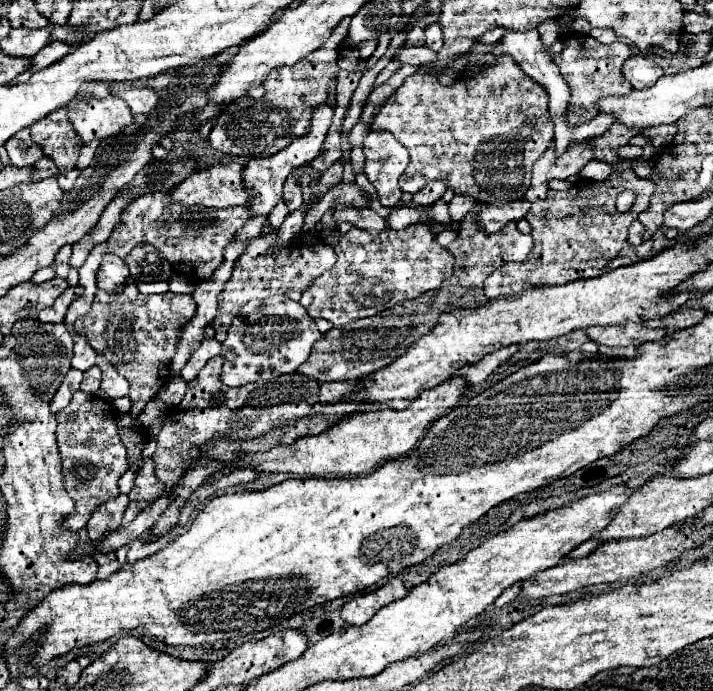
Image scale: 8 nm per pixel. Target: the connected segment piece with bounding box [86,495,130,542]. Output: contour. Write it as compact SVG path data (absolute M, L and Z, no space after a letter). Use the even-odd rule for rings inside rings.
M120 495L114 501L102 503L94 509L94 513L86 525L88 535L93 542L100 541L107 531L120 527L120 521L122 521L122 515L124 515L128 503L130 503L128 495Z

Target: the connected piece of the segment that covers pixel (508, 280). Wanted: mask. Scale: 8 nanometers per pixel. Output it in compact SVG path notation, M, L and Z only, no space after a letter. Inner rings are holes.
M626 169L612 173L606 181L586 181L582 187L568 191L548 191L546 201L532 203L532 209L526 217L534 237L534 249L528 261L502 265L496 269L484 281L486 297L506 297L512 293L522 293L530 287L564 285L576 279L600 275L626 243L630 223L636 221L642 211L646 211L654 187L656 185L650 179L640 179L630 169ZM626 189L636 193L636 203L630 211L620 213L616 209L616 197Z

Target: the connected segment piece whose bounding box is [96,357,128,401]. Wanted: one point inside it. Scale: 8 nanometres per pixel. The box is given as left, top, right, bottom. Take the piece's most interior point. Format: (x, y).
(115, 385)

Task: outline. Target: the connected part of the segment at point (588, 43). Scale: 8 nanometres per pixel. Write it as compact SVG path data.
M570 35L564 39L564 49L556 55L556 65L560 67L560 73L572 93L568 101L568 121L572 121L572 125L592 121L592 105L602 97L623 96L632 91L632 85L620 75L620 67L630 55L630 47L620 41L604 45L588 35Z

